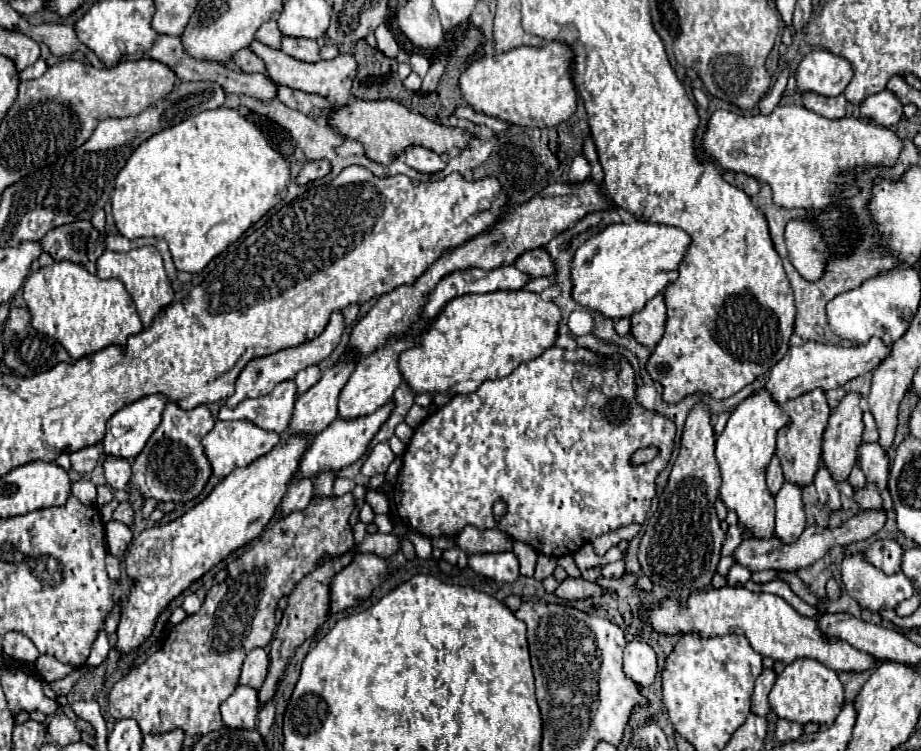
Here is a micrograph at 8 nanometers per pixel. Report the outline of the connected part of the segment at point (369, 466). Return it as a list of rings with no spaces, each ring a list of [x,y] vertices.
[[[378,443],[378,445],[372,449],[370,457],[366,459],[366,463],[364,463],[364,467],[362,467],[362,475],[364,475],[364,477],[372,477],[372,475],[376,475],[376,473],[386,473],[388,465],[390,465],[394,459],[396,459],[396,455],[392,453],[390,445],[388,445],[388,443]]]

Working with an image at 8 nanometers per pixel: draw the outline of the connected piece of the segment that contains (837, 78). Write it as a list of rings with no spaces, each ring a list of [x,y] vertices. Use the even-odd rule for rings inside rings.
[[[828,50],[808,53],[796,69],[796,91],[836,97],[844,92],[852,79],[850,63]]]

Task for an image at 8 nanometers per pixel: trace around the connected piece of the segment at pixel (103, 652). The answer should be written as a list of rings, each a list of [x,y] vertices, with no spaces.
[[[100,631],[98,639],[96,639],[96,641],[94,641],[94,645],[92,645],[92,653],[90,653],[90,657],[88,657],[86,665],[88,665],[88,667],[98,667],[98,665],[108,657],[108,651],[110,651],[108,635],[106,635],[104,631]]]

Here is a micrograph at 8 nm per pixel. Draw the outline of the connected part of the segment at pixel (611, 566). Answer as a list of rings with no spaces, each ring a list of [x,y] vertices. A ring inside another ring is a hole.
[[[614,561],[602,567],[602,577],[622,577],[624,575],[624,561]]]

